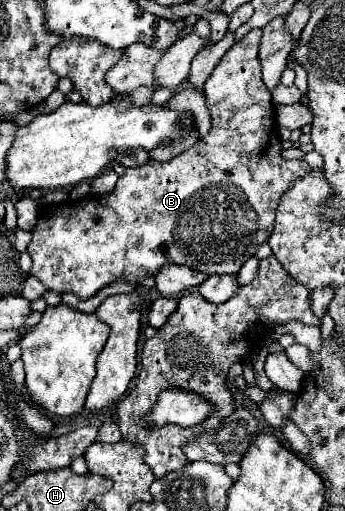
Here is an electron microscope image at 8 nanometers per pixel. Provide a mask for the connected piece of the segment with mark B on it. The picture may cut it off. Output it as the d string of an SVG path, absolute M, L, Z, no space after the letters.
M260 28L250 30L222 56L204 82L204 94L212 114L212 130L208 136L168 162L148 160L144 166L128 168L110 194L84 200L80 208L76 204L64 204L62 208L54 206L42 212L32 230L28 254L32 256L30 274L36 276L46 290L58 294L74 292L80 300L88 300L110 282L138 282L144 276L154 276L166 262L184 264L208 276L238 274L256 246L268 242L274 228L278 198L290 182L296 176L304 176L310 166L304 160L284 160L280 156L282 144L276 132L276 114L260 74L260 36Z

